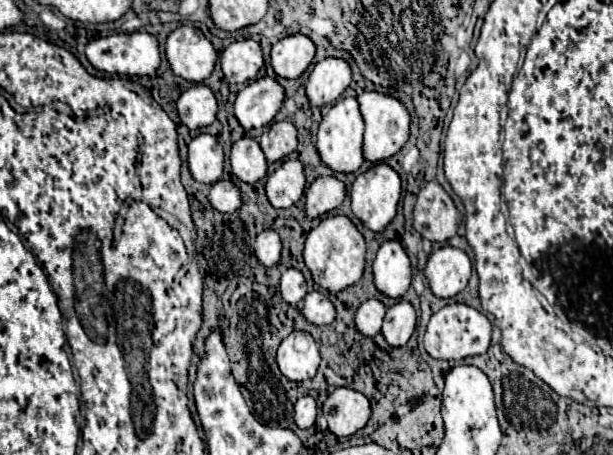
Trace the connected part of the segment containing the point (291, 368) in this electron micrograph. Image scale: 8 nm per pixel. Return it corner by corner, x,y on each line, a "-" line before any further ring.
292,332
278,348
276,362
280,372
292,382
312,380
320,364
320,352
314,338
306,332

